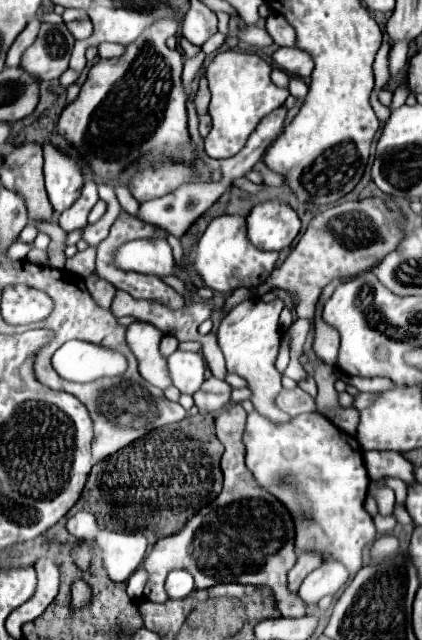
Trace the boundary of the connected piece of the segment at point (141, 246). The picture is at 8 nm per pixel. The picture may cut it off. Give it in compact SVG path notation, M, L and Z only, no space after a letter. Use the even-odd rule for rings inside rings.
M164 238L130 240L114 250L114 266L124 272L166 276L174 272L172 248Z

